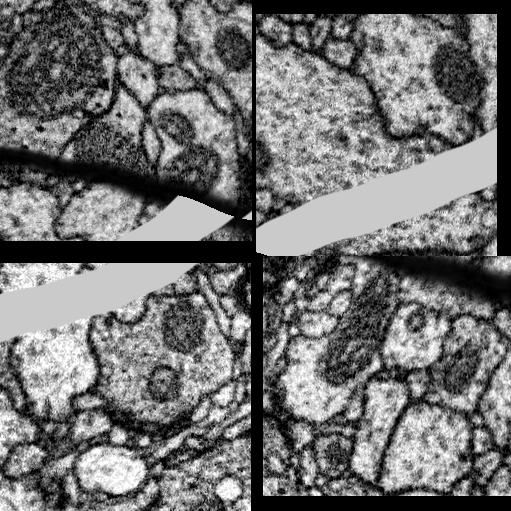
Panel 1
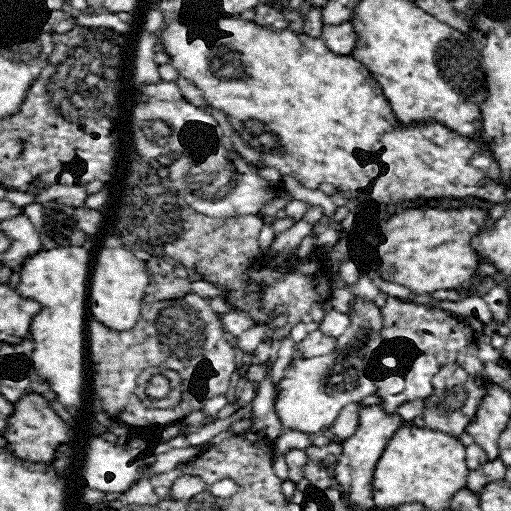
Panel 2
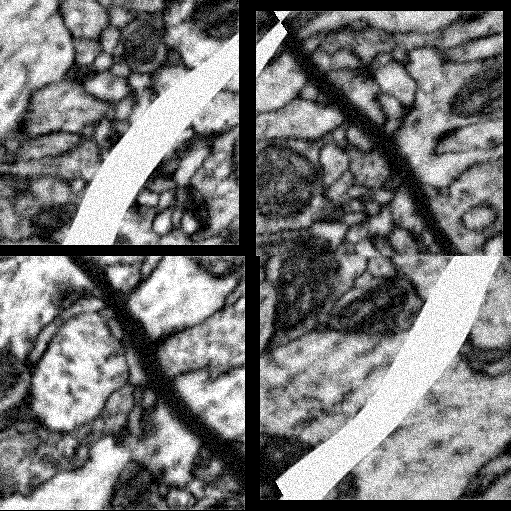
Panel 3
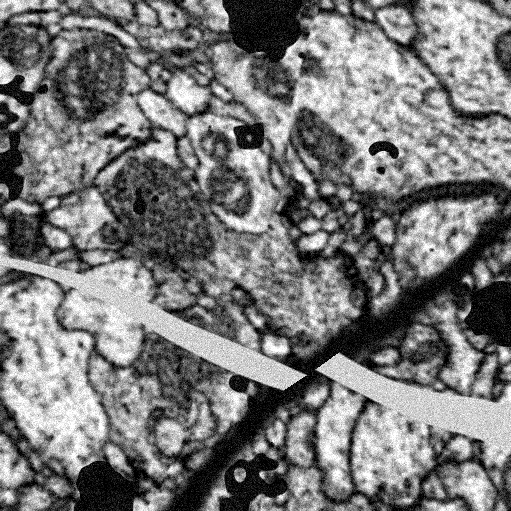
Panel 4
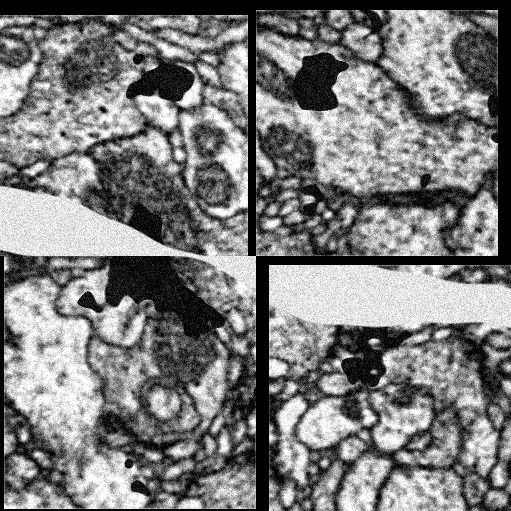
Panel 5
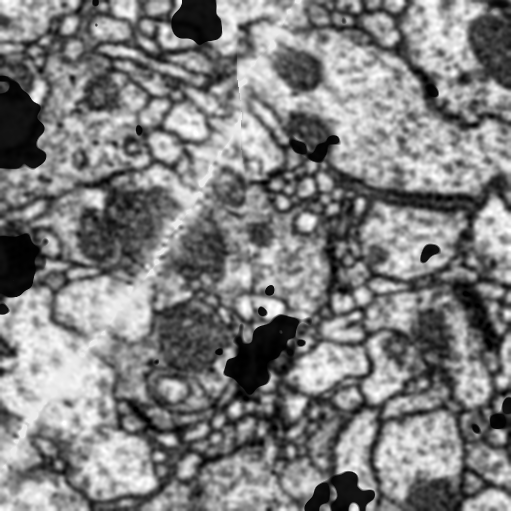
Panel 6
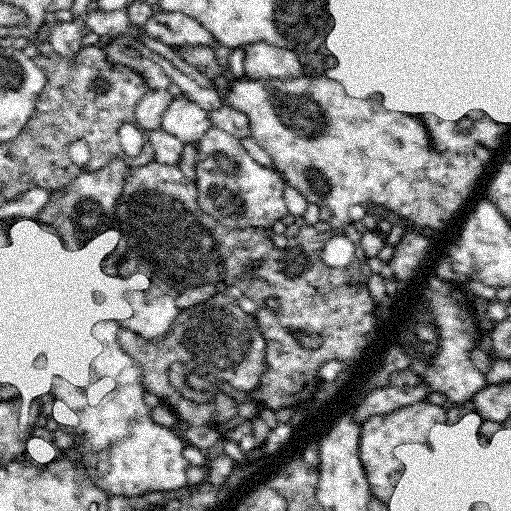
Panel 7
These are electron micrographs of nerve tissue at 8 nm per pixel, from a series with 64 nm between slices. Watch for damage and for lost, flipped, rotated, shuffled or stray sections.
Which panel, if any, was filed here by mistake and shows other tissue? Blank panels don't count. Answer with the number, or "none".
3

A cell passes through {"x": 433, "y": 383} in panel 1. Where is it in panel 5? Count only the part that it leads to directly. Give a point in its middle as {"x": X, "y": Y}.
{"x": 447, "y": 440}

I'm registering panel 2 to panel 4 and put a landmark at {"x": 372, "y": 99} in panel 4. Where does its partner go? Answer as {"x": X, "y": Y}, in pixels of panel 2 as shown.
{"x": 322, "y": 112}

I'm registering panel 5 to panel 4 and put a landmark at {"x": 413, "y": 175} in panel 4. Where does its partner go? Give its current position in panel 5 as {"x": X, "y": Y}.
{"x": 375, "y": 175}

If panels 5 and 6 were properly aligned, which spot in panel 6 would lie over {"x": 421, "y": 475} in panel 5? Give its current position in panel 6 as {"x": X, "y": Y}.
{"x": 416, "y": 418}

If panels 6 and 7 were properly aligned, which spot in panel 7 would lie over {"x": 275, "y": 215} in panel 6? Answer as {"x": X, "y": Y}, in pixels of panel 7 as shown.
{"x": 309, "y": 244}

